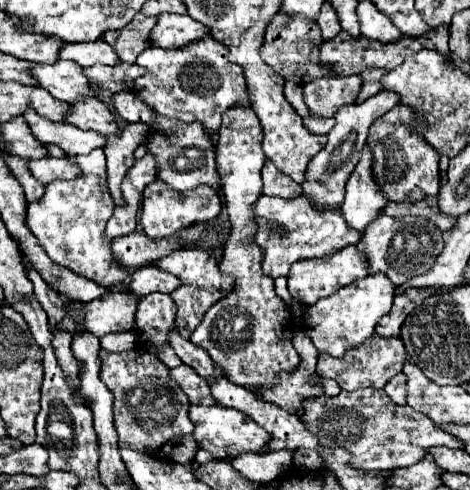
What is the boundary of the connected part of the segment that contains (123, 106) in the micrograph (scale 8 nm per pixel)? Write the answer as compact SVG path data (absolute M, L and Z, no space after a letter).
M118 92L112 96L112 104L114 110L120 118L124 118L126 122L144 122L150 124L154 114L150 106L146 106L134 92Z

